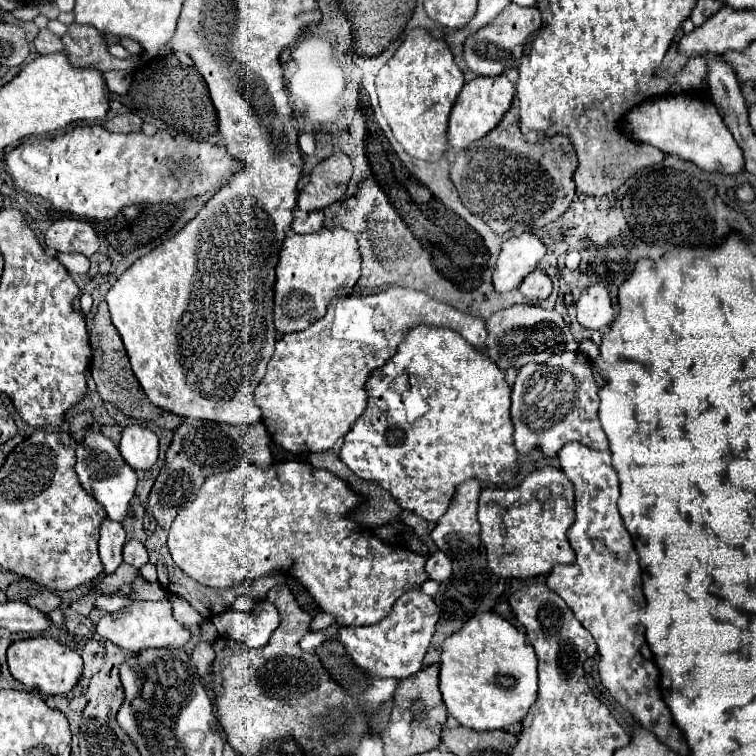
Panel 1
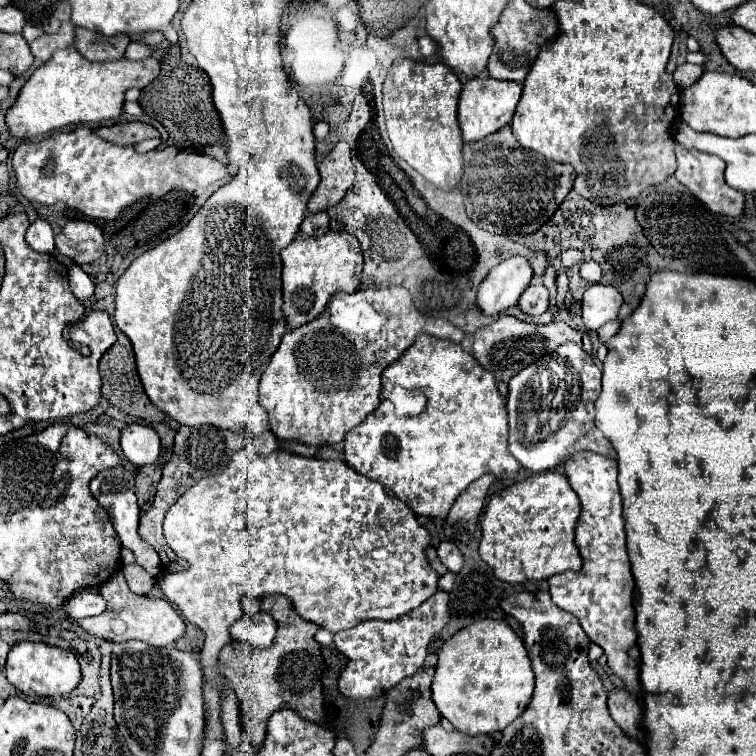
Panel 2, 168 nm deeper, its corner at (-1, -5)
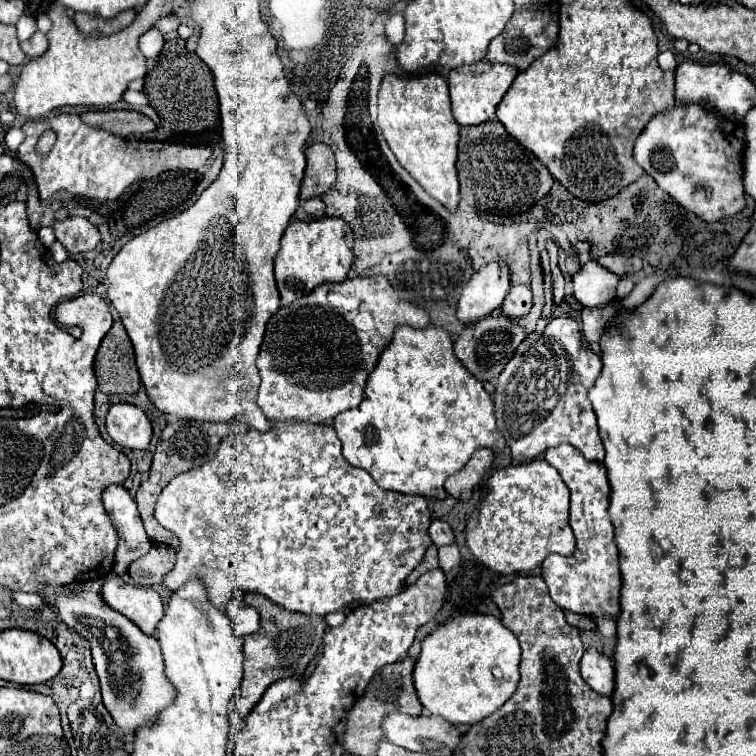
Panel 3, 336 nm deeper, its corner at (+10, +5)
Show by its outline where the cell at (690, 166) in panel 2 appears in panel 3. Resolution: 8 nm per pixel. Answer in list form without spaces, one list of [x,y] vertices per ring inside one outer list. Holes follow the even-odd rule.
[[[674,106],[648,122],[636,140],[636,162],[688,212],[714,222],[738,214],[744,208],[740,152],[744,132],[736,122],[716,118],[704,106]]]

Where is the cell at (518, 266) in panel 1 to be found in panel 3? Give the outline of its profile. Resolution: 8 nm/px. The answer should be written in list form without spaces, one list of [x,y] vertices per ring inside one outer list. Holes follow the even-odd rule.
[[[492,260],[472,274],[458,300],[458,320],[476,322],[492,314],[510,290],[510,268],[504,260]]]

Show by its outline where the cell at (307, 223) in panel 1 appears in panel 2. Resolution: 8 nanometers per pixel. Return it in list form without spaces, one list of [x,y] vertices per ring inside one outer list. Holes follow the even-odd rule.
[[[327,212],[307,214],[301,224],[303,236],[323,236],[327,230],[329,230],[329,214]]]

